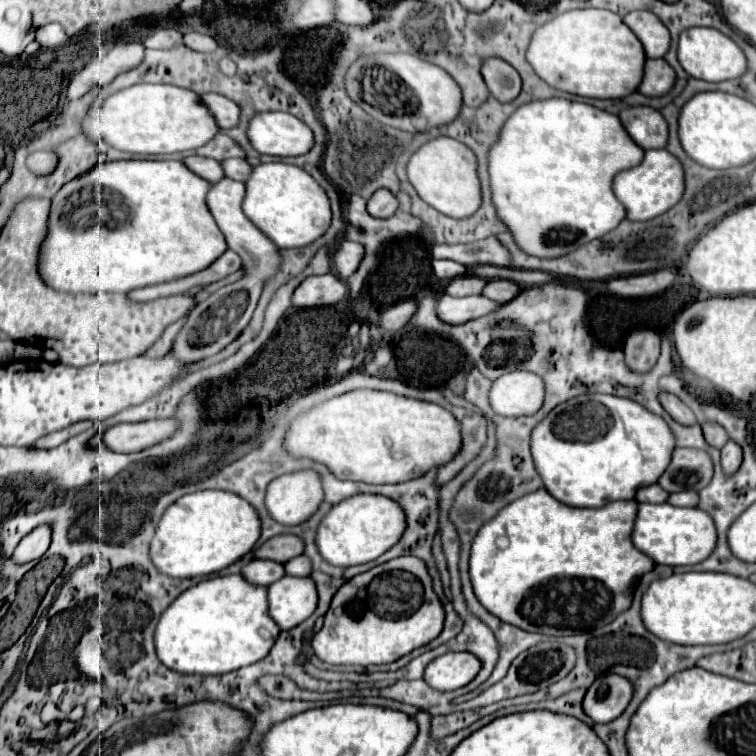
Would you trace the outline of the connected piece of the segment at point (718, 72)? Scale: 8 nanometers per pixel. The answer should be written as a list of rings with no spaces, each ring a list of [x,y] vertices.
[[[714,28],[684,30],[678,40],[678,62],[692,78],[700,78],[706,82],[732,80],[744,74],[746,70],[744,52],[736,46],[736,42],[732,42],[728,36],[724,36],[720,30],[714,30]]]

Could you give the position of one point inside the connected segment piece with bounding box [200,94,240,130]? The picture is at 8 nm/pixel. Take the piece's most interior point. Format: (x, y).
(225, 112)

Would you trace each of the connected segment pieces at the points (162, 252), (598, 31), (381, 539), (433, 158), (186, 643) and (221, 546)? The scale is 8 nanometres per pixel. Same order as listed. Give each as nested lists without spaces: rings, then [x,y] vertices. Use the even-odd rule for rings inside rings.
[[[120,160],[94,166],[90,172],[64,184],[52,198],[46,236],[38,250],[38,274],[42,282],[56,292],[68,294],[118,294],[172,282],[204,270],[206,262],[210,266],[228,248],[204,202],[208,186],[210,182],[204,182],[196,174],[188,172],[188,168],[178,160]],[[86,186],[100,186],[122,196],[126,216],[118,220],[114,228],[106,226],[104,222],[86,226],[84,222],[78,222],[74,210],[68,210],[68,200]]]
[[[584,8],[558,14],[536,28],[526,50],[534,72],[552,88],[584,98],[624,98],[636,90],[644,70],[644,48],[618,14]]]
[[[356,494],[330,508],[330,512],[320,520],[316,528],[316,548],[320,556],[332,566],[356,566],[376,560],[386,550],[396,544],[396,538],[404,532],[404,512],[402,508],[378,494]]]
[[[436,136],[422,144],[408,160],[406,174],[418,196],[436,208],[438,212],[452,218],[466,218],[480,206],[480,184],[476,176],[476,156],[468,146],[448,136]]]
[[[238,574],[230,576],[216,576],[202,580],[200,584],[182,592],[160,616],[156,630],[154,630],[154,646],[158,660],[180,674],[200,674],[200,676],[214,676],[234,672],[238,668],[250,666],[268,654],[272,642],[280,630],[266,614],[266,588],[264,586],[250,586]]]
[[[222,490],[194,492],[166,508],[150,542],[150,560],[160,574],[170,578],[208,576],[248,554],[258,536],[258,514],[244,498]]]

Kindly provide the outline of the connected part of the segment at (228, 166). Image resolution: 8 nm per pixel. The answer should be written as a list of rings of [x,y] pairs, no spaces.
[[[228,158],[220,164],[222,164],[222,170],[224,170],[224,176],[232,178],[232,180],[244,182],[244,180],[248,180],[248,174],[252,172],[252,166],[242,158]]]

